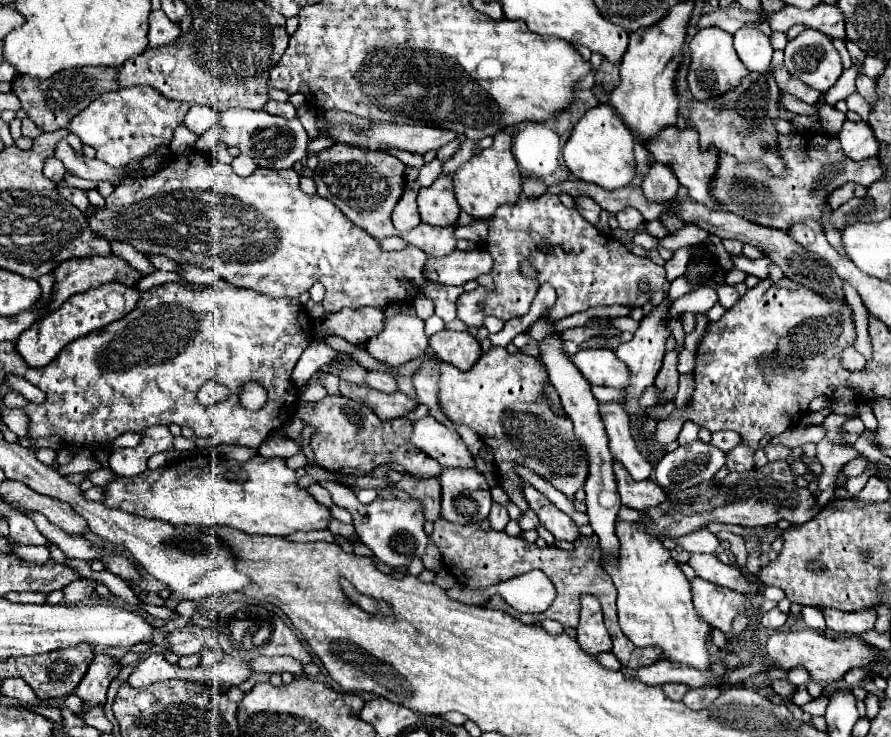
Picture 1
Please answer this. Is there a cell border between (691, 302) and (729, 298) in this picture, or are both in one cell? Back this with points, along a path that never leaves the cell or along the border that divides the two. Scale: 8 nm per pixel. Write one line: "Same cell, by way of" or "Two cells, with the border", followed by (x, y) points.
Two cells, with the border (714, 286), (716, 292), (718, 293), (719, 303)

